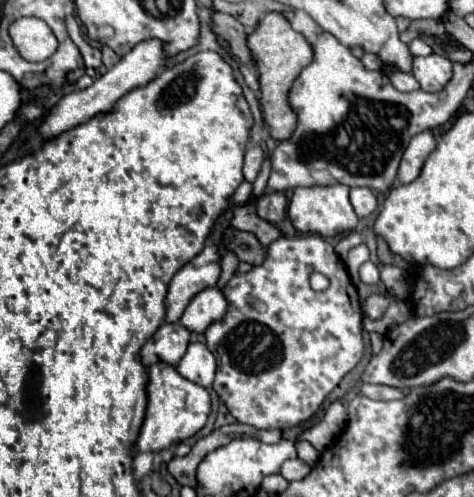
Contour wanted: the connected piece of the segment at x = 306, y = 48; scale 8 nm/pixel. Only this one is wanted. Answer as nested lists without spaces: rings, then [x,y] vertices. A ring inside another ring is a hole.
[[[267,13],[265,19],[259,23],[259,27],[247,35],[247,47],[251,51],[255,67],[259,71],[259,87],[261,87],[259,105],[261,105],[263,121],[269,127],[269,135],[275,141],[289,139],[297,125],[297,117],[289,109],[287,93],[289,93],[293,81],[297,79],[297,75],[303,71],[303,67],[307,67],[309,61],[313,59],[311,45],[305,41],[305,37],[301,33],[291,29],[289,21],[281,13]],[[289,125],[291,125],[291,133],[289,133]]]

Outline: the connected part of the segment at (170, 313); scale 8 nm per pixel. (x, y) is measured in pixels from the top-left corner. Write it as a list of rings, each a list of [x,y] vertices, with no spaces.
[[[207,245],[199,255],[195,255],[173,275],[165,297],[165,323],[177,323],[187,303],[199,291],[213,287],[219,279],[219,273],[217,247]]]

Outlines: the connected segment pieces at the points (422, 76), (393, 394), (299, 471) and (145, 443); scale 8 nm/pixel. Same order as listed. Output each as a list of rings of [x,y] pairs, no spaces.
[[[431,53],[427,57],[413,57],[413,77],[419,81],[423,91],[441,91],[451,77],[451,61],[445,55]]]
[[[363,383],[361,385],[361,393],[367,395],[367,397],[373,397],[373,399],[381,399],[381,401],[391,401],[391,399],[403,397],[403,393],[399,389],[395,389],[395,387],[371,385],[371,383]]]
[[[299,458],[289,459],[283,463],[281,467],[281,475],[287,479],[287,481],[299,481],[306,477],[311,471],[311,468],[301,461]]]
[[[155,363],[147,371],[147,411],[141,425],[139,437],[135,441],[137,453],[157,453],[167,449],[173,443],[179,443],[187,437],[193,437],[205,423],[211,411],[209,391],[201,385],[195,385],[181,377],[175,367],[165,363]]]

